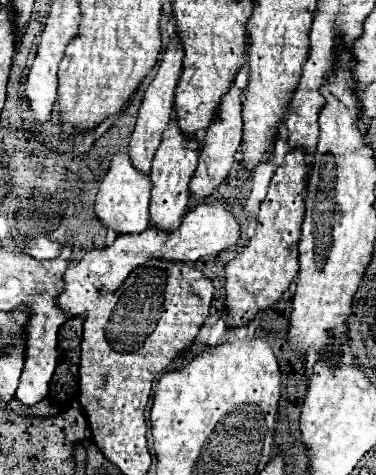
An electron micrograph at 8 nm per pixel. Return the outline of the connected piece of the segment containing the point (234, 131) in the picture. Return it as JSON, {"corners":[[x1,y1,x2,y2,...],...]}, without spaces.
{"corners":[[232,85,232,89,224,95,220,109,218,109,218,119,212,121,212,125,206,131,200,157,198,157,198,167,196,173,190,181,190,209,200,205,206,197,210,197,218,185,228,177,228,171,236,159,236,151,242,143,242,111,240,111,240,101,242,101,242,91]]}

